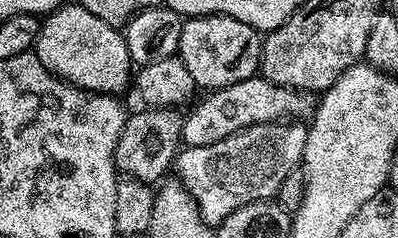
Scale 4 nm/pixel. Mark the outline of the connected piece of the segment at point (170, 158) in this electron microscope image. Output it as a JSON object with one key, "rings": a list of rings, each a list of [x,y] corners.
{"rings":[[[141,108],[138,114],[130,113],[115,144],[114,166],[122,175],[130,178],[138,178],[150,184],[160,183],[179,153],[182,121],[182,111],[177,108]]]}

